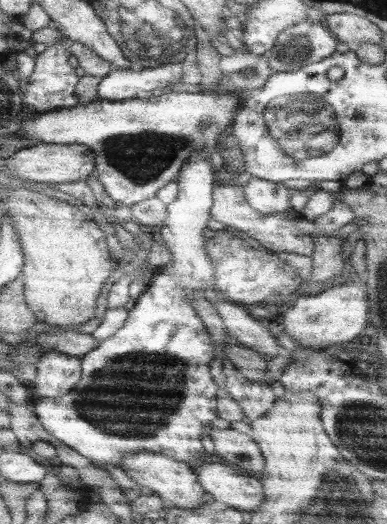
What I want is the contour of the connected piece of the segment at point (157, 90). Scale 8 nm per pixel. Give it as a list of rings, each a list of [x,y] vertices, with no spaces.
[[[182,61],[162,64],[162,67],[139,70],[113,69],[102,77],[97,92],[102,100],[109,102],[134,99],[138,93],[158,96],[170,85],[182,80]]]

